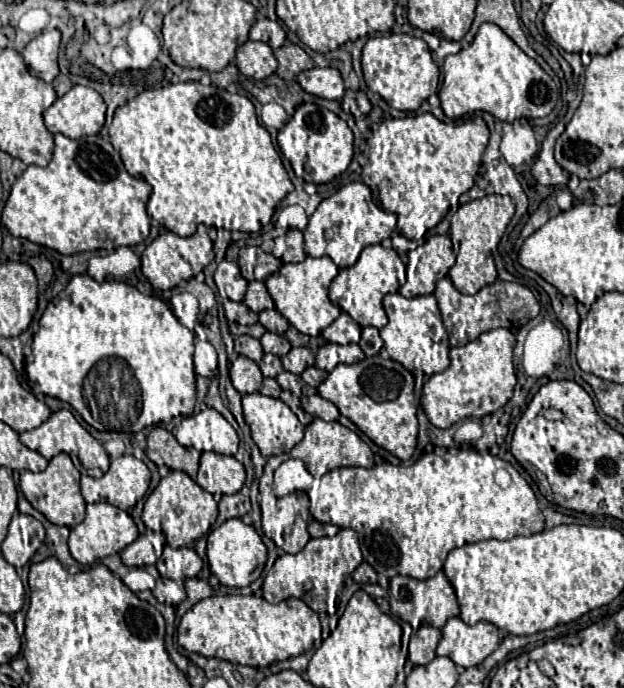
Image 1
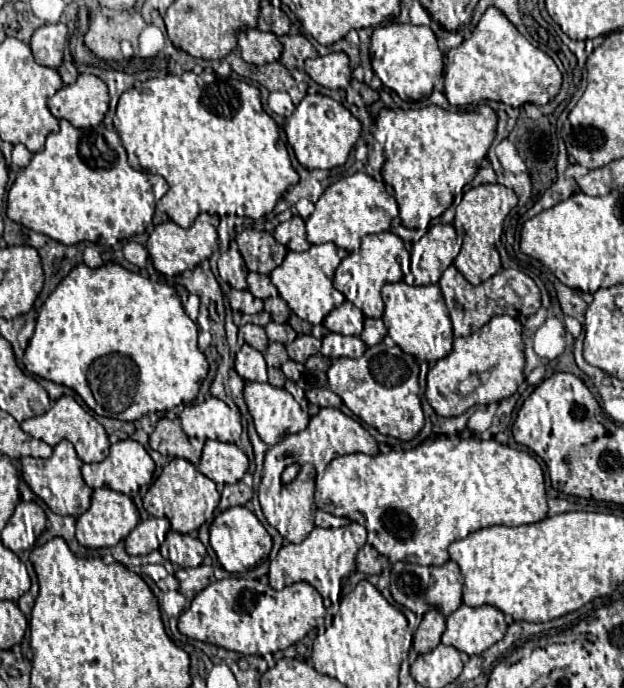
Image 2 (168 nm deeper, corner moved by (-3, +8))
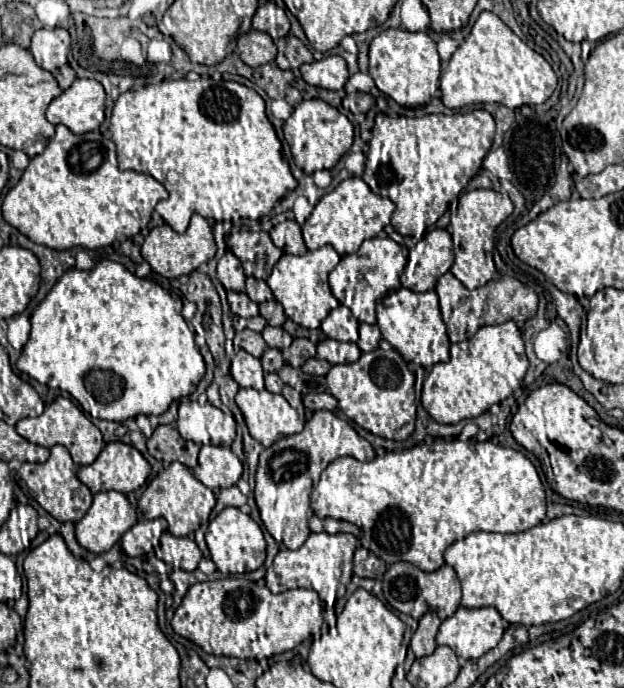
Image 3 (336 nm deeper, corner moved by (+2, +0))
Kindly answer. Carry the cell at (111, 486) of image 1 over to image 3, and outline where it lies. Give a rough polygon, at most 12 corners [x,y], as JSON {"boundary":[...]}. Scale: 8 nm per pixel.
{"boundary":[[108,442],[78,478],[92,494],[134,492],[148,460],[134,446]]}

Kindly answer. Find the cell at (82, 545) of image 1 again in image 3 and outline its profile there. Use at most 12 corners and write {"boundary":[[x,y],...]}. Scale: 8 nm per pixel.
{"boundary":[[98,492],[76,522],[86,550],[108,552],[136,520],[122,492]]}

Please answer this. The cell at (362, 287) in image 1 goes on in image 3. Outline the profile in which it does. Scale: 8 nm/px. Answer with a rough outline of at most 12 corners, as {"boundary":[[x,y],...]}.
{"boundary":[[392,238],[364,240],[330,272],[358,322],[400,288],[406,254]]}

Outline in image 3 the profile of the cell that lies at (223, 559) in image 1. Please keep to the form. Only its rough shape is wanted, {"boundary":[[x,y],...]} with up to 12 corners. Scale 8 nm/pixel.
{"boundary":[[224,508],[206,530],[222,574],[258,570],[266,558],[260,526]]}

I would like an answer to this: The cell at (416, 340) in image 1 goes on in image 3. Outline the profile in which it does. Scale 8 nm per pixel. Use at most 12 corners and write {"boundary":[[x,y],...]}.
{"boundary":[[398,288],[378,328],[406,362],[450,360],[438,296]]}

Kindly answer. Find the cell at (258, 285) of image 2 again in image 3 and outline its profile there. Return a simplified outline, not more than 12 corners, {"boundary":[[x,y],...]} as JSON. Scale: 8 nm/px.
{"boundary":[[246,278],[246,294],[254,302],[274,300],[270,286],[258,278]]}

